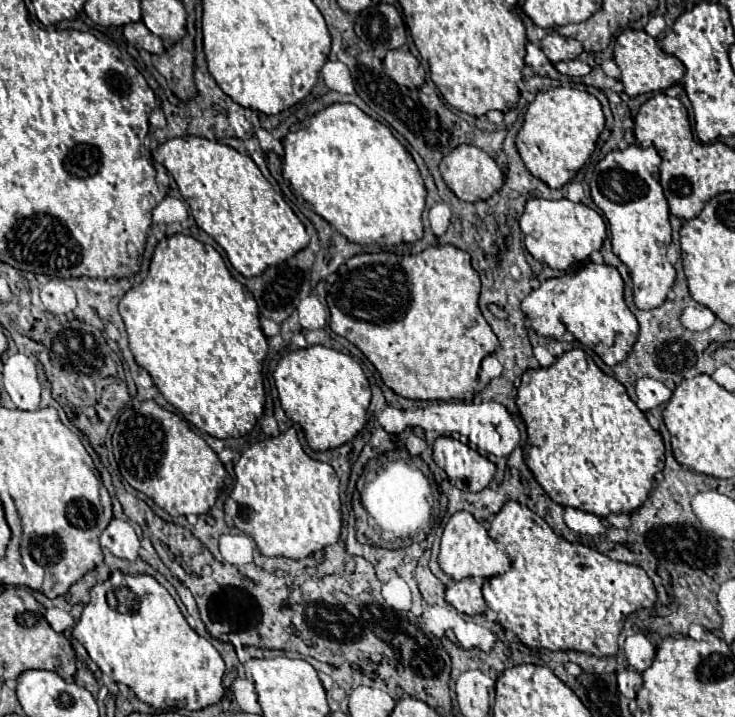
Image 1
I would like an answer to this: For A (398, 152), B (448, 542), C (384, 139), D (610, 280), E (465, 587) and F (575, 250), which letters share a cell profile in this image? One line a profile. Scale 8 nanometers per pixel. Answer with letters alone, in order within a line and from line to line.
A C
B
D
E
F

